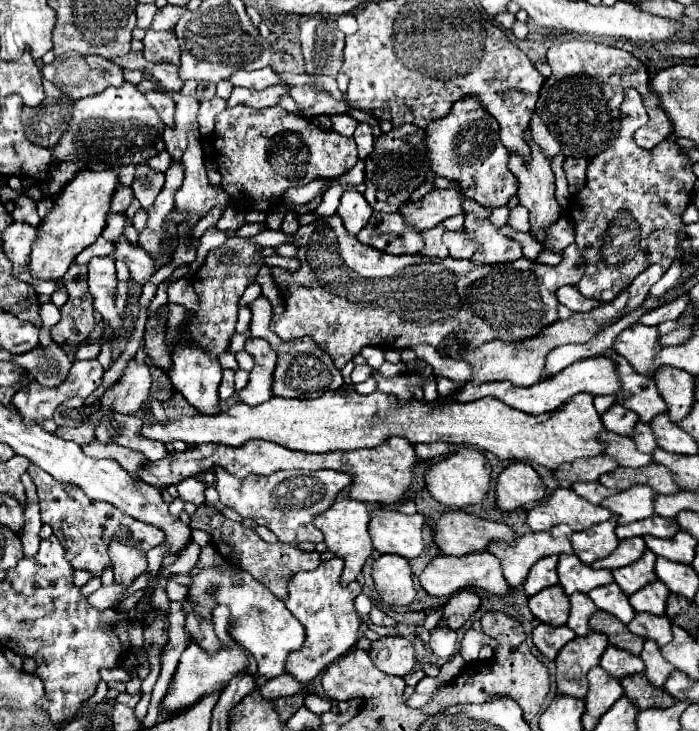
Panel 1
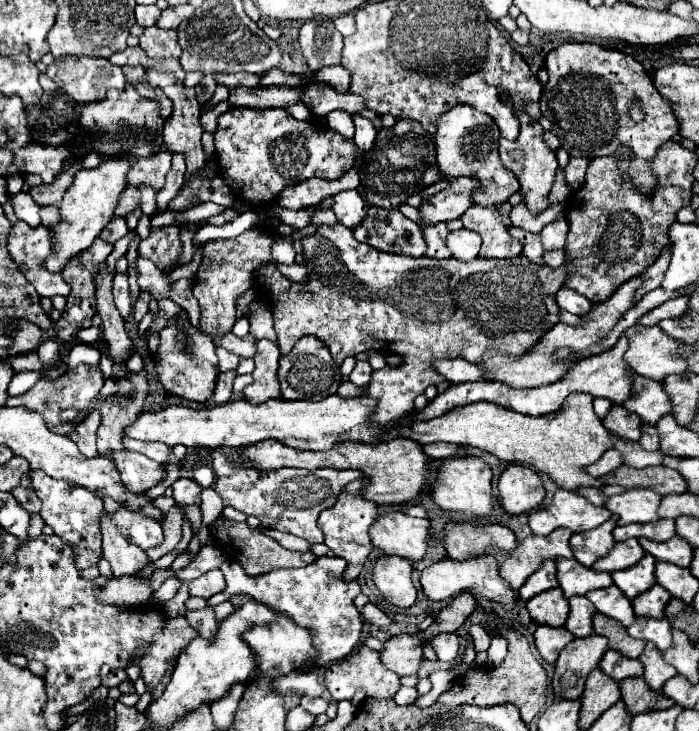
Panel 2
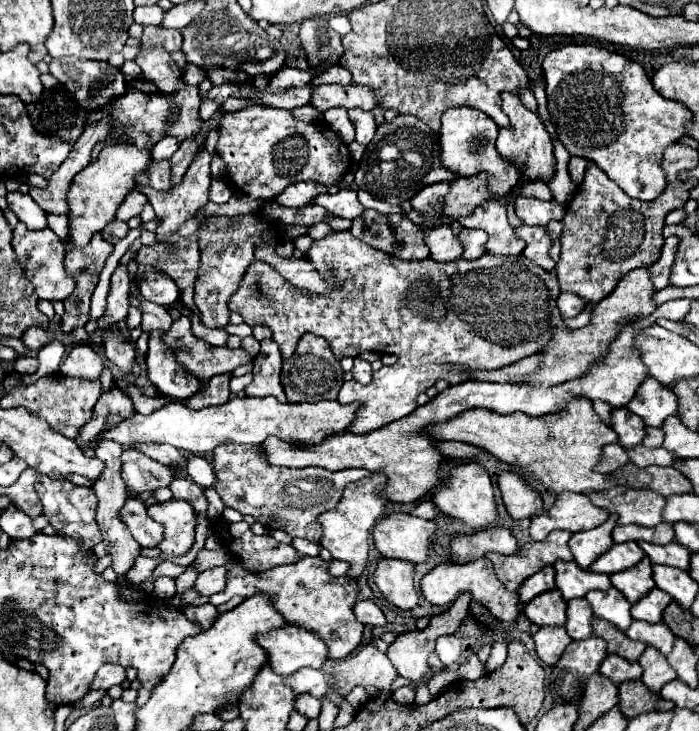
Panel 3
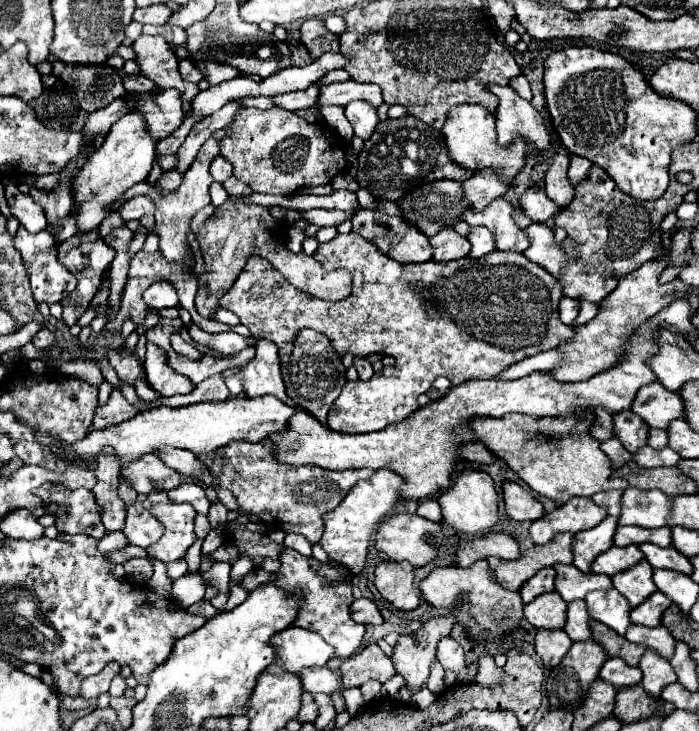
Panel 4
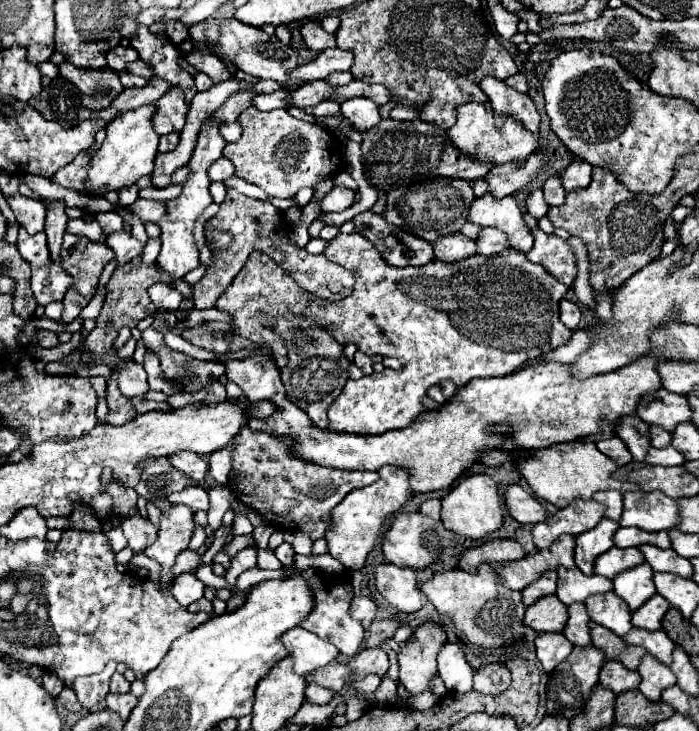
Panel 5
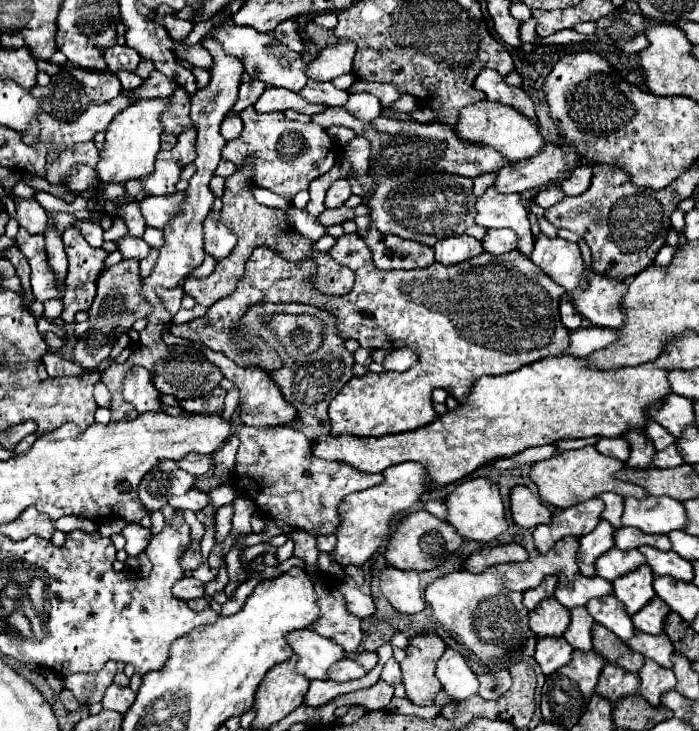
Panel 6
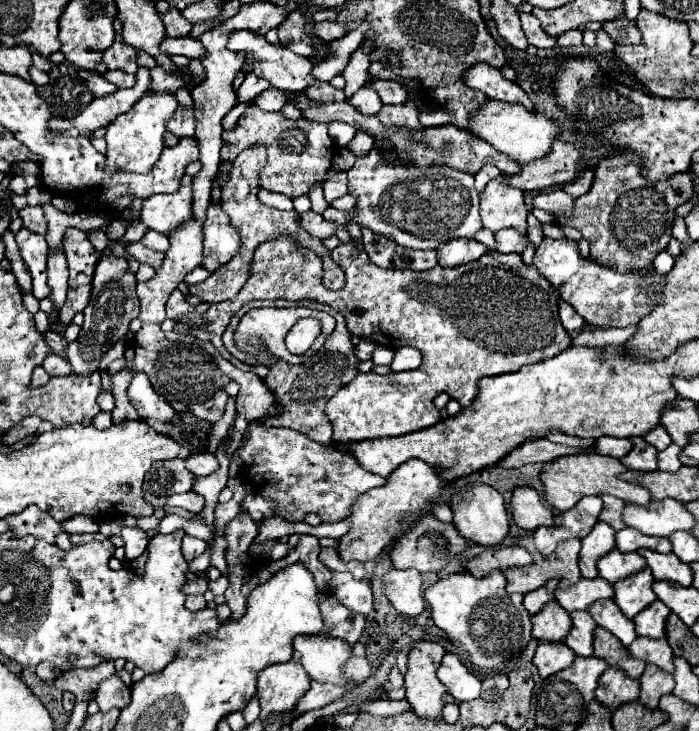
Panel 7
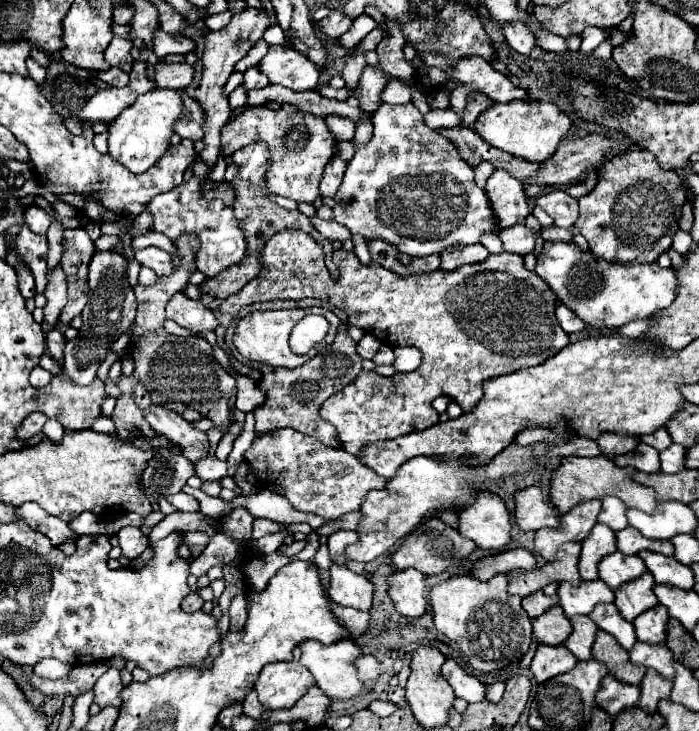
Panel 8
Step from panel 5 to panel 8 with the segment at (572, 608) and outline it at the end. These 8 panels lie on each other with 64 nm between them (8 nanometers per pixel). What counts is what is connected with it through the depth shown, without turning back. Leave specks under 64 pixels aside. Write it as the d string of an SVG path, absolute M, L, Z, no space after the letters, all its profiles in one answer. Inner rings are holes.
M572 616L572 634L564 642L564 646L578 658L590 660L592 658L592 644L598 632L598 626L588 616Z

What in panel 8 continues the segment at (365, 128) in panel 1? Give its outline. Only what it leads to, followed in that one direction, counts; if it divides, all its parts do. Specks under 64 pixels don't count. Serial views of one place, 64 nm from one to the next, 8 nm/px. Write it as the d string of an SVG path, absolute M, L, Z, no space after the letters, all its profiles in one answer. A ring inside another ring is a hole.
M366 66L364 68L362 78L360 78L360 84L358 84L358 90L354 92L354 96L358 98L360 110L374 114L380 108L380 104L382 104L380 92L382 92L382 88L384 88L386 82L388 82L386 72L376 70L372 66Z

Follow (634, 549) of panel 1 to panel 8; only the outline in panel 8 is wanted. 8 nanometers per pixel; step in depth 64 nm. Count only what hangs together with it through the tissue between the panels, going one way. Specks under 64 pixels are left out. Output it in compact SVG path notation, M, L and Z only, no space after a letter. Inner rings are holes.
M612 552L598 564L600 580L604 580L612 590L624 582L630 582L644 574L646 564L640 556L626 556L622 552Z

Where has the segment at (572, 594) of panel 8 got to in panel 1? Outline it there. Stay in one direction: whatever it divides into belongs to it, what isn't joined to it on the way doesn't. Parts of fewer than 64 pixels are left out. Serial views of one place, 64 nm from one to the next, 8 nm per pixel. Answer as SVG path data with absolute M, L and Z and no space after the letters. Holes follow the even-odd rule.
M574 554L560 556L558 578L560 578L560 584L568 596L574 592L588 594L592 588L614 582L610 570L594 570L594 568L582 564ZM566 586L576 586L576 588L566 588Z

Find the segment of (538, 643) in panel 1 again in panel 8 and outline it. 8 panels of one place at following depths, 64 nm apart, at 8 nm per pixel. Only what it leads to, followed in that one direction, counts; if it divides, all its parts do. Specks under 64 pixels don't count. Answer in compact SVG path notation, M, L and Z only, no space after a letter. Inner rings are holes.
M538 644L536 656L532 660L532 672L538 682L546 682L556 674L564 674L576 666L576 658L564 646L546 646Z

